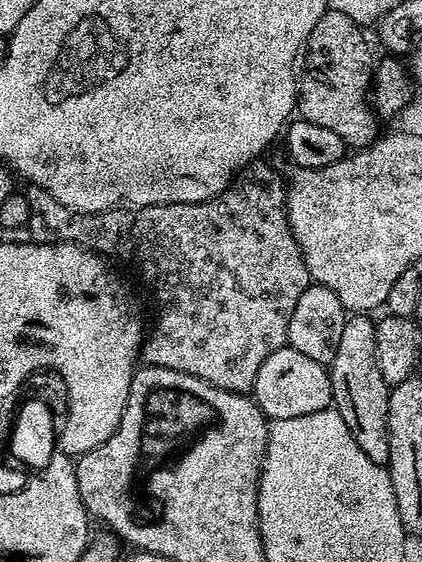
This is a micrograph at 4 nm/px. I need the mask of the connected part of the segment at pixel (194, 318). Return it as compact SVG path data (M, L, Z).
M263 162L249 164L241 173L239 186L231 186L220 193L216 198L196 202L195 204L149 204L143 208L123 206L121 208L110 208L106 212L78 212L75 208L64 206L48 190L42 187L29 185L24 195L30 207L30 222L28 225L29 239L36 244L80 244L83 248L98 253L99 256L109 258L111 261L123 260L131 264L138 271L138 276L154 291L154 300L158 303L158 313L154 316L154 333L147 335L142 341L140 349L140 360L146 366L160 366L168 370L180 370L180 374L192 374L192 378L200 378L220 390L229 392L249 393L254 386L254 379L264 366L264 358L276 350L287 347L288 322L292 318L292 310L296 310L296 302L300 294L310 287L310 271L302 257L300 246L290 229L290 223L286 217L286 184L284 176L274 168L269 168Z

